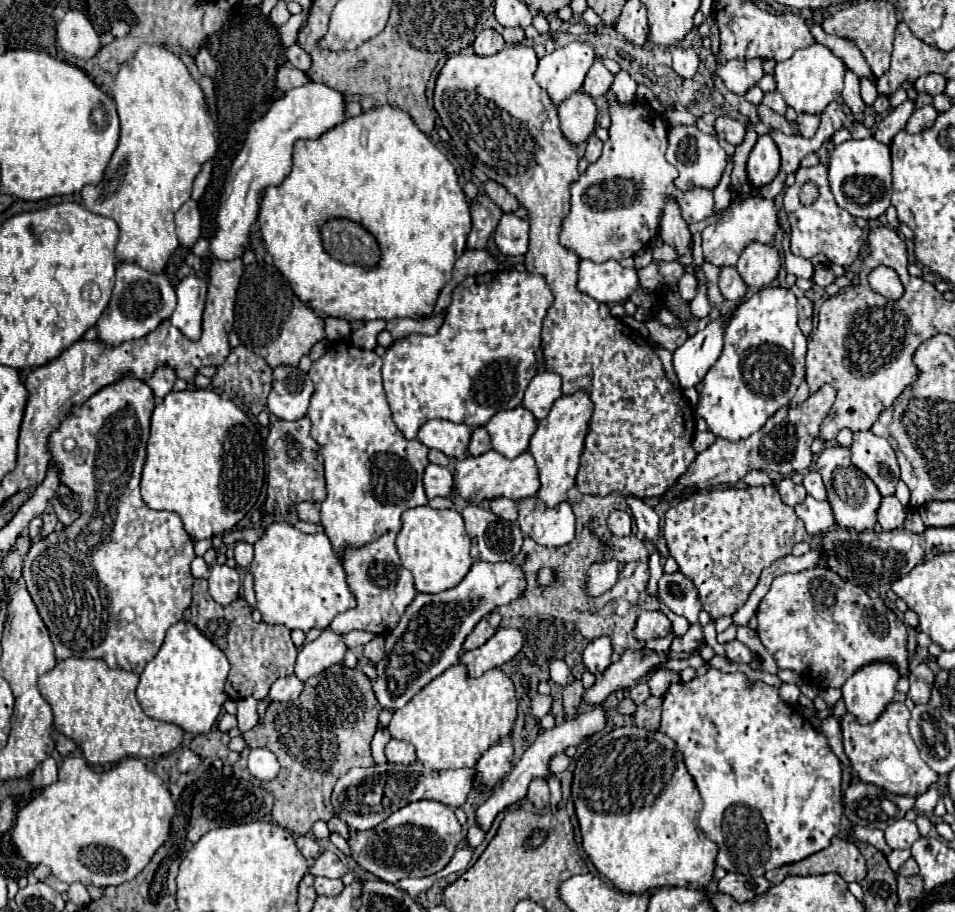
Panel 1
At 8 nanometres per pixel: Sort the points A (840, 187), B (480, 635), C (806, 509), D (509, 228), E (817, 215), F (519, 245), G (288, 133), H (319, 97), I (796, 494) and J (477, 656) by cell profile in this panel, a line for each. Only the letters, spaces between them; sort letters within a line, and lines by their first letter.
A
B
C
D F
E
G H
I
J

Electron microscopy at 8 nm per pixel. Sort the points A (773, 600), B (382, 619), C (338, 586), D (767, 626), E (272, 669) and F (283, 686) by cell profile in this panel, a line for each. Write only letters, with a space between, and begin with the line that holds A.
A D
B
C
E
F

